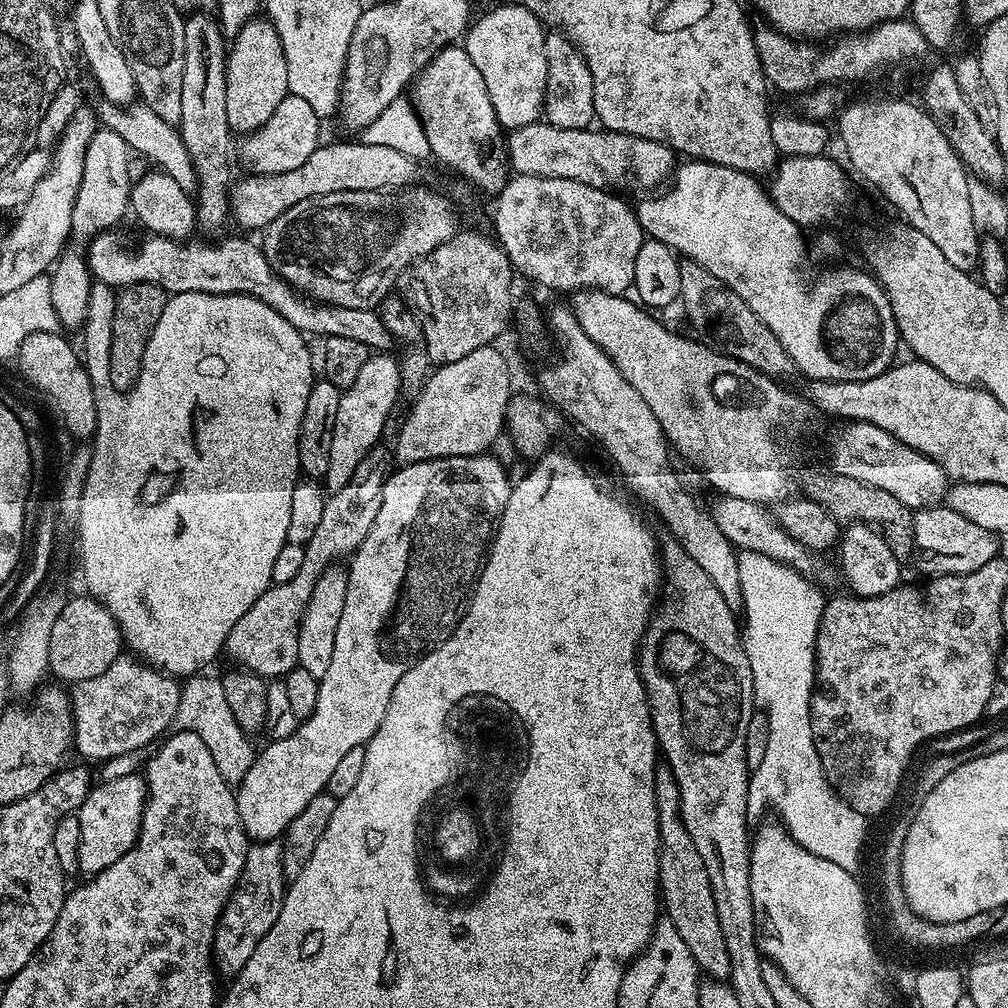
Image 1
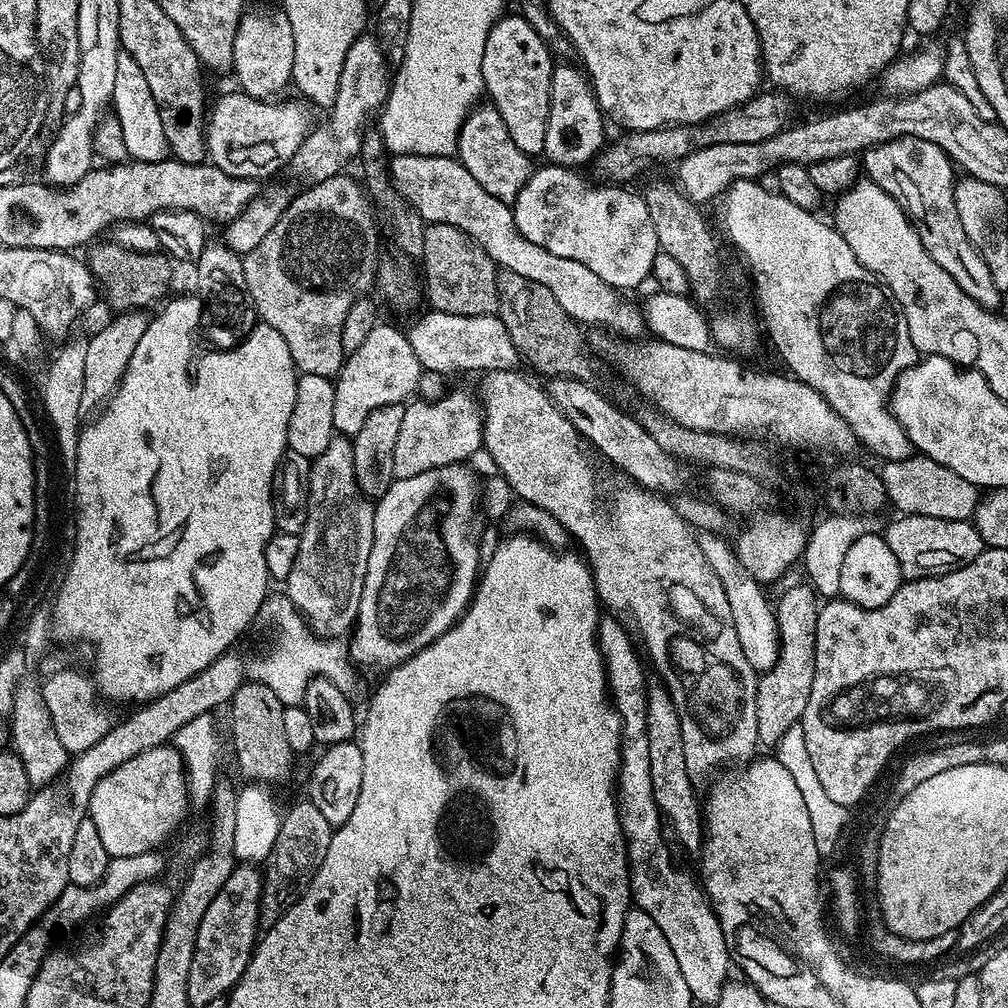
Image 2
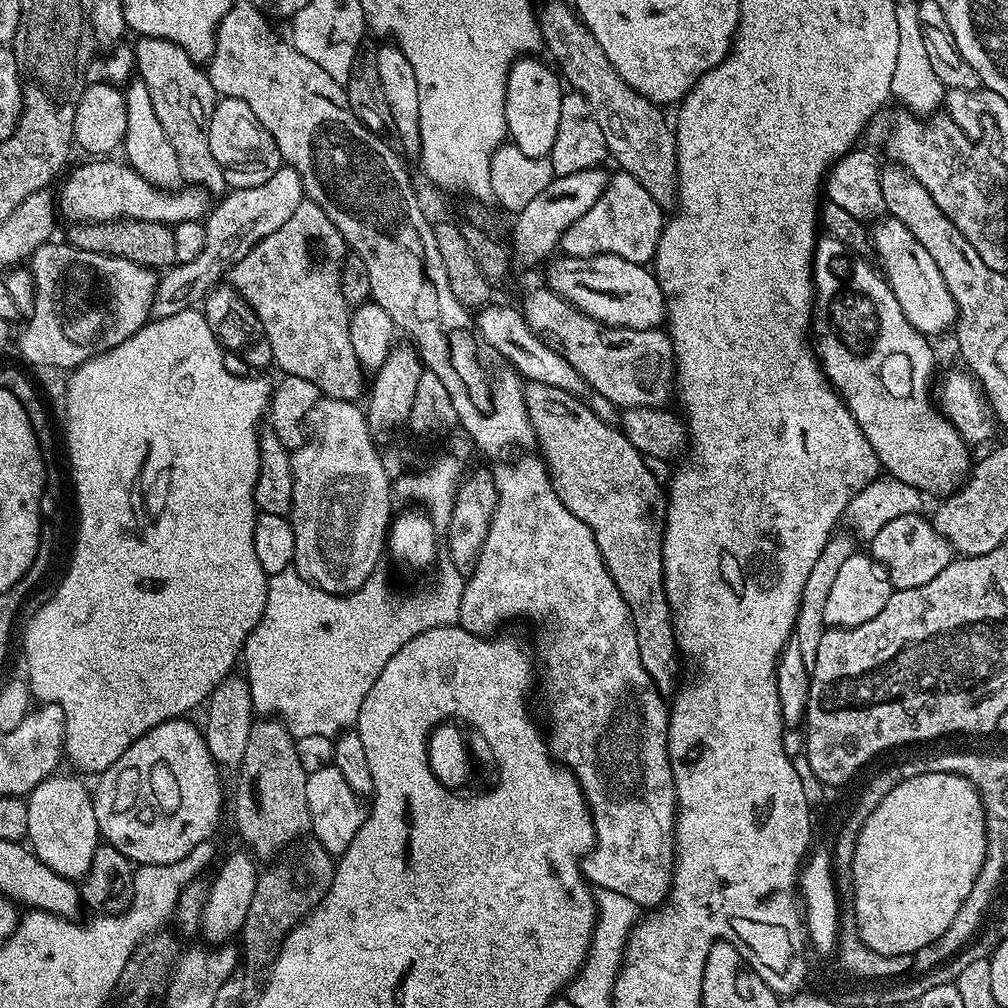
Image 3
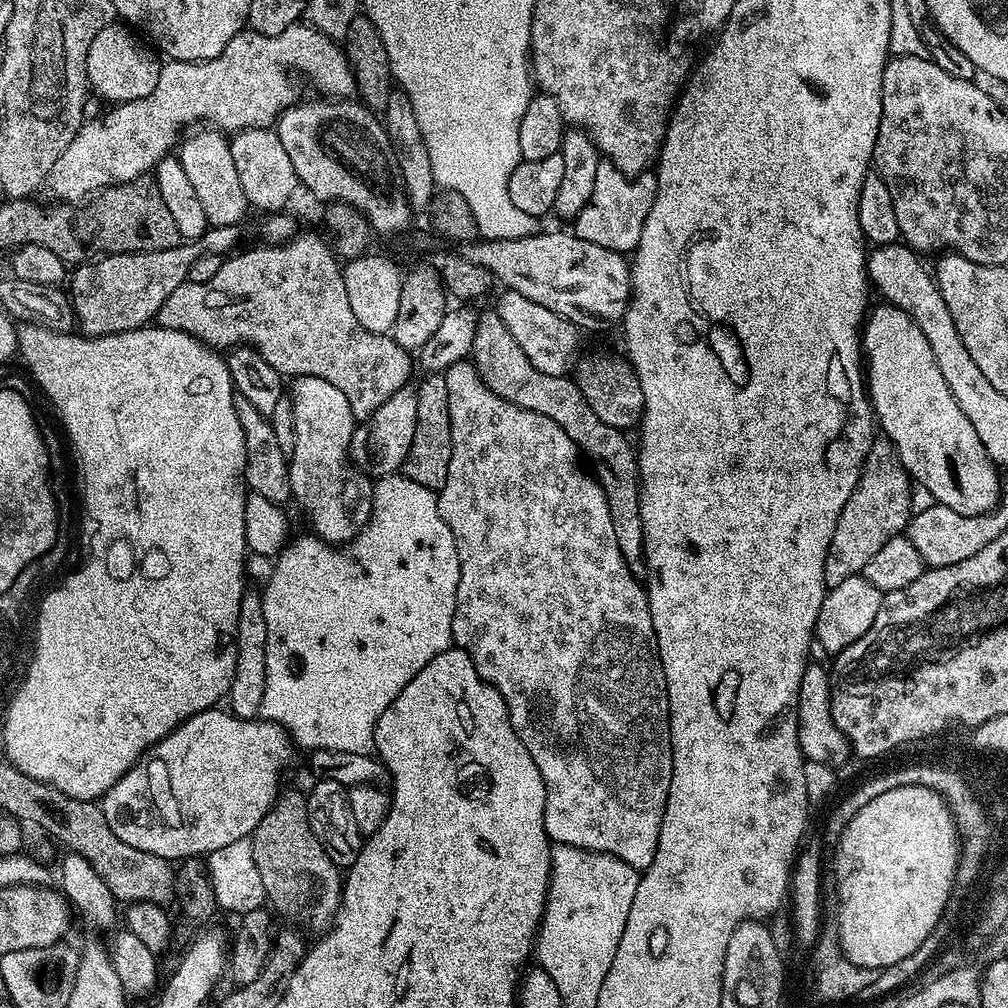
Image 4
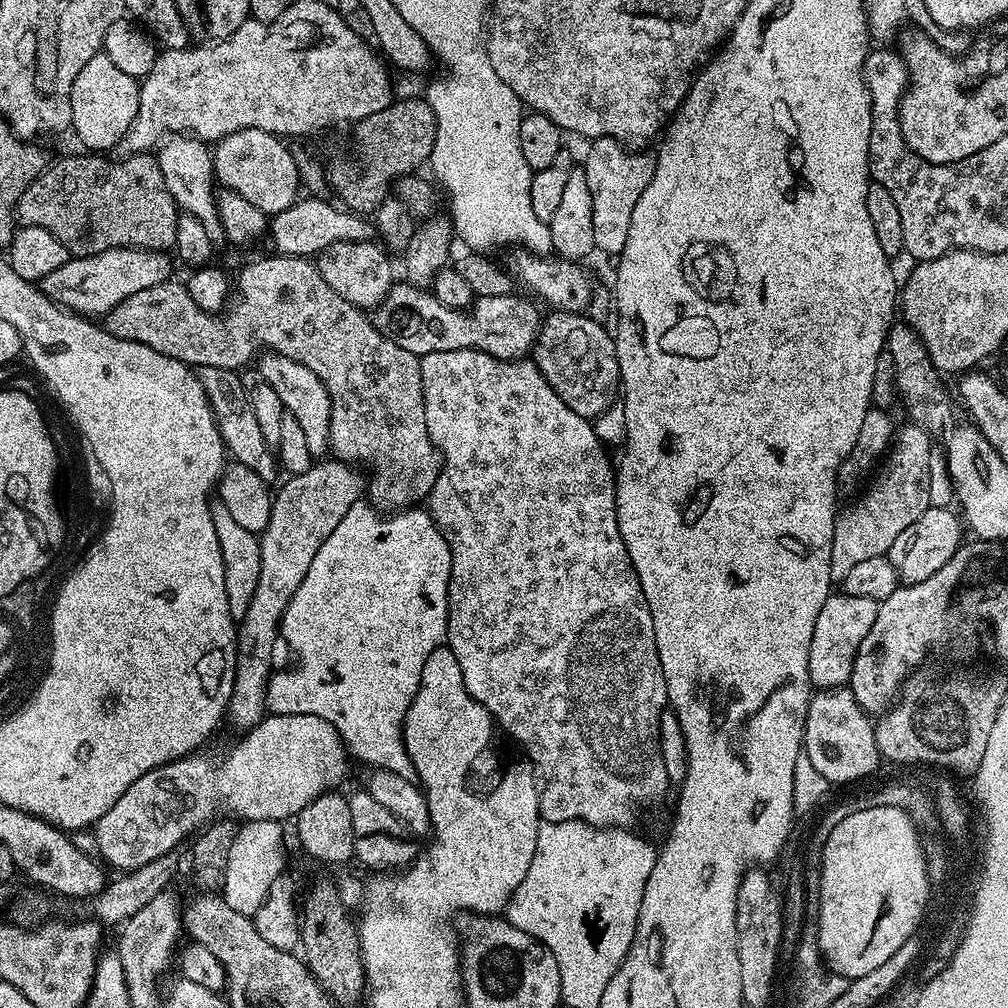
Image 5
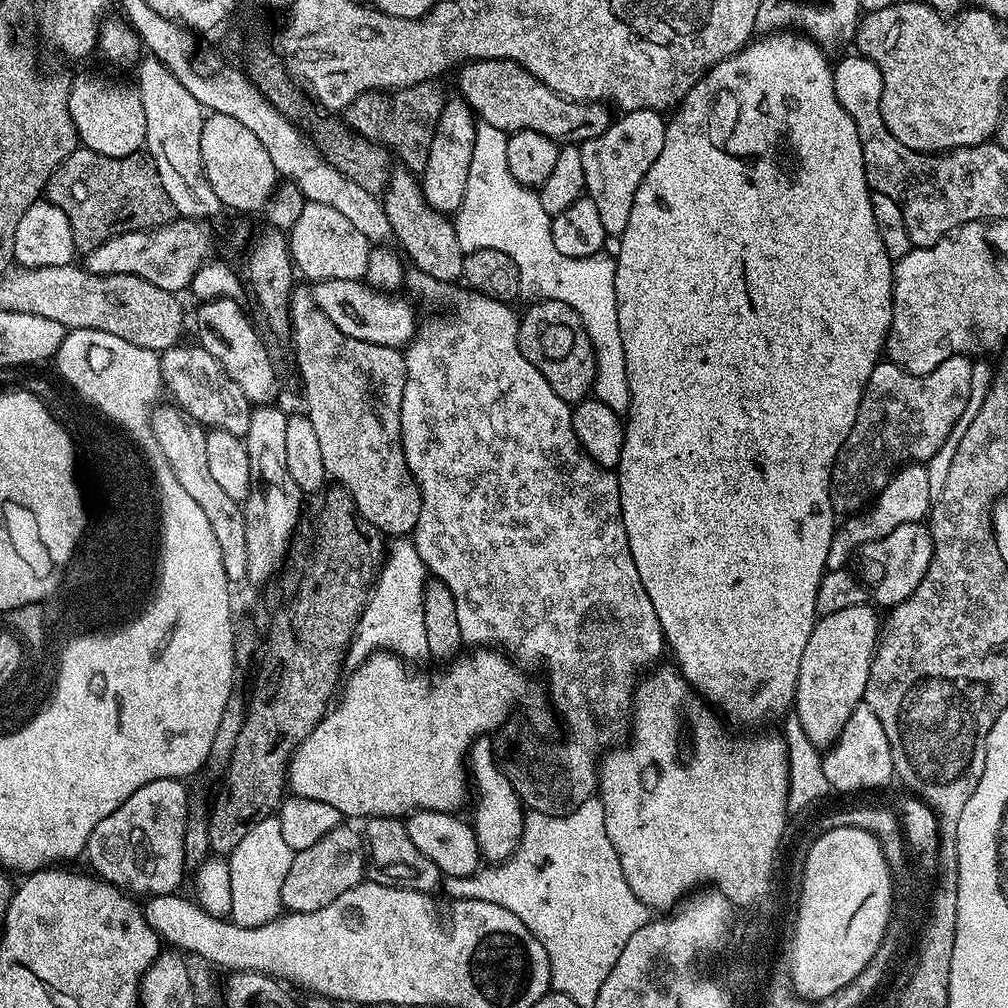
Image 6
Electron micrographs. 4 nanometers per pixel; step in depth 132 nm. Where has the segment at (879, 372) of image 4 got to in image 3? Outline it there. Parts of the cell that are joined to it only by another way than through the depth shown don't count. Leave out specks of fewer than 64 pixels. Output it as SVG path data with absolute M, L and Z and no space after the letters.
M825 235L823 238L817 239L816 254L812 257L814 307L812 309L811 331L814 333L814 351L825 376L832 383L832 387L844 399L844 405L848 407L850 414L854 414L854 422L858 422L862 434L866 434L866 442L870 442L870 446L874 446L874 454L878 454L881 469L887 475L893 476L894 479L900 479L902 482L906 482L908 486L916 488L921 494L927 494L928 496L930 494L936 496L935 498L950 496L968 479L970 469L974 463L974 456L968 453L971 452L970 445L964 441L962 434L958 434L958 430L948 419L937 411L934 407L933 397L932 400L928 397L928 387L932 384L932 371L936 368L936 356L932 353L931 346L928 345L931 344L929 337L914 326L910 326L906 314L902 314L902 306L898 306L898 298L894 298L894 290L888 285L888 281L884 279L883 275L875 267L873 268L864 261L864 258L853 254L842 242L838 242L834 237Z

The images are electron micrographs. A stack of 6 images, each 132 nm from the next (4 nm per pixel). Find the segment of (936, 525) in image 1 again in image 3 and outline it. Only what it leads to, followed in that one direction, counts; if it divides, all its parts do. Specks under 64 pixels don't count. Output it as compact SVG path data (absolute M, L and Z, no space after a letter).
M905 514L886 522L878 530L878 534L871 538L870 547L872 547L870 549L872 559L878 561L888 572L893 589L914 590L914 586L923 586L926 582L932 581L936 575L942 574L942 570L946 570L946 566L950 566L950 562L954 558L954 550L950 546L950 542L946 542L946 538L942 538L942 534L938 534L931 519L924 514Z

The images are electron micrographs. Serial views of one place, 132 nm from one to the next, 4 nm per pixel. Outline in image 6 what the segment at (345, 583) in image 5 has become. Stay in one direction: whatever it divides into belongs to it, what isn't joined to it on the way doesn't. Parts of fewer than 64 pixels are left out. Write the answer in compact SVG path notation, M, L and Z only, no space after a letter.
M396 538L387 549L383 564L375 577L368 603L356 627L352 643L348 645L347 659L358 665L371 652L393 652L405 662L425 659L428 656L426 622L424 621L424 585L430 573L418 554L415 543L408 538Z

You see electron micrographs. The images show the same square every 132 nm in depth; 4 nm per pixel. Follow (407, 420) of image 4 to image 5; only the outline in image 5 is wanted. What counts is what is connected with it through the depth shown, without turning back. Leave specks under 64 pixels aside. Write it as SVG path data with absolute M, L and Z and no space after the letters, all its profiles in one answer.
M335 458L320 460L313 463L310 470L306 470L305 473L287 477L280 490L278 488L273 495L270 522L267 523L266 530L260 534L262 563L258 587L254 590L249 609L246 610L246 614L237 627L235 680L225 715L227 723L230 722L232 727L238 729L238 732L252 729L267 715L268 680L274 666L272 665L274 646L278 644L280 638L281 618L285 614L290 598L294 596L294 591L298 590L298 586L302 584L306 571L314 560L314 555L321 549L322 542L333 533L354 502L363 497L366 480L365 477L360 476L359 472L361 471L353 465Z

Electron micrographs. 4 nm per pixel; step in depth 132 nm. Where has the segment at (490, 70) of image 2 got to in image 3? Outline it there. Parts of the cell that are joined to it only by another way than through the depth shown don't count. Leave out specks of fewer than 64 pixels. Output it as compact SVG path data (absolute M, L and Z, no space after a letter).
M536 58L516 60L508 71L504 91L506 126L511 143L516 144L522 154L530 154L530 158L551 157L554 138L558 138L558 118L562 118L565 89L561 77L547 63L532 59Z

